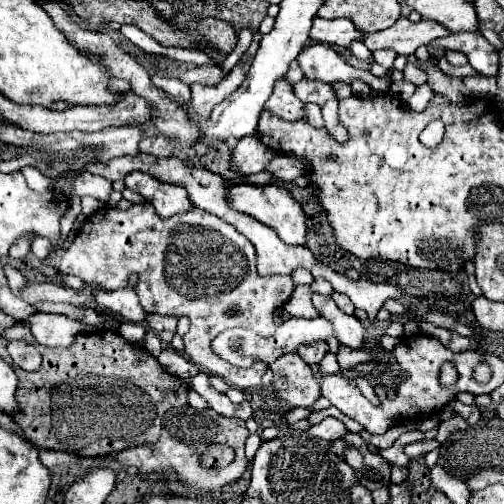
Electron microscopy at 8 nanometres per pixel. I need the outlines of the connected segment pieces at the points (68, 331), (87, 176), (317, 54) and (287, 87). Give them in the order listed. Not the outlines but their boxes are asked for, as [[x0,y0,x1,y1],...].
[[26,313,96,347],[72,173,112,201],[298,45,388,89],[270,79,304,121]]

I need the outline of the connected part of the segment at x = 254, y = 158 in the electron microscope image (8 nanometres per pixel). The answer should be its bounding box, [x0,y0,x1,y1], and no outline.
[234,135,278,177]

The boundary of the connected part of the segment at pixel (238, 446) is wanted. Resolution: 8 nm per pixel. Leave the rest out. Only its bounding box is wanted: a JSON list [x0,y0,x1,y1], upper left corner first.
[114,407,250,491]

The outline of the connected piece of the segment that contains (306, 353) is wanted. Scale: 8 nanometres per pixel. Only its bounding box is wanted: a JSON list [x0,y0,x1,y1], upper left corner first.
[298,341,330,365]

